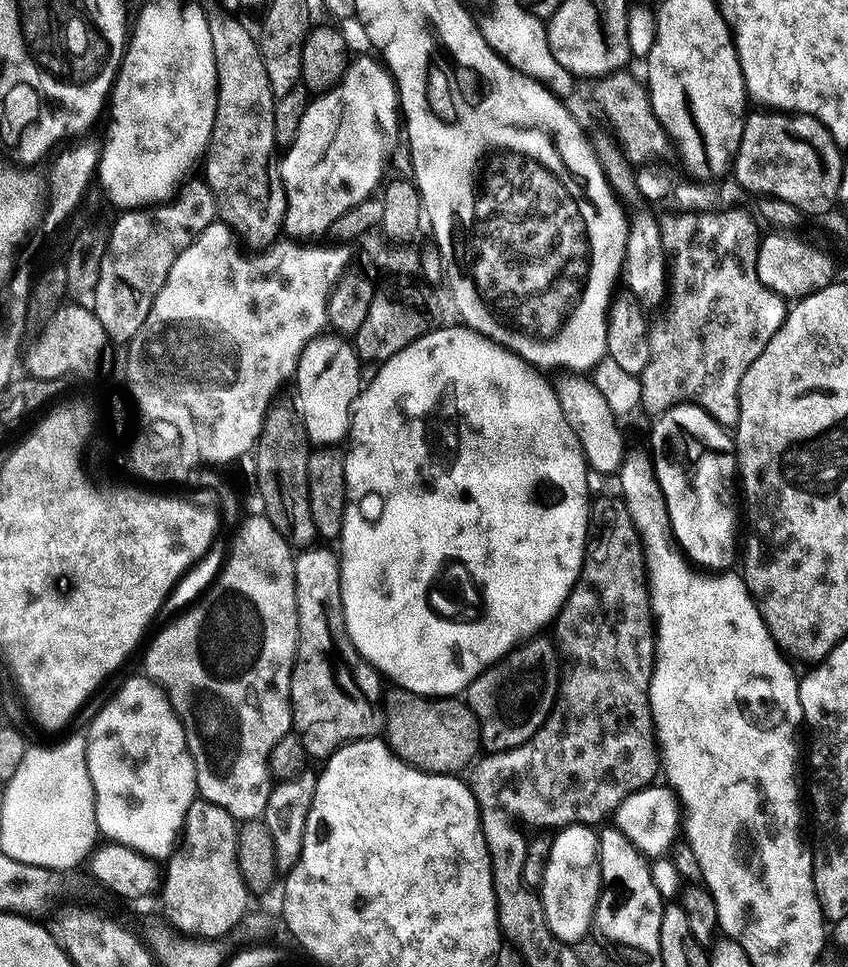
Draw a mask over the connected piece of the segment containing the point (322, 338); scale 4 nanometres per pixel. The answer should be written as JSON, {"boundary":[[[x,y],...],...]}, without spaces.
{"boundary":[[[321,334],[309,341],[294,377],[297,392],[294,407],[300,415],[309,445],[336,446],[347,437],[352,426],[352,410],[362,391],[360,368],[362,361],[345,337]]]}

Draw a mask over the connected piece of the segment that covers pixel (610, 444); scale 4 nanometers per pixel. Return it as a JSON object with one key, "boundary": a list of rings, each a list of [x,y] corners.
{"boundary":[[[580,376],[567,377],[568,380],[562,384],[555,385],[558,394],[558,402],[562,406],[562,414],[566,414],[566,422],[570,422],[570,430],[578,438],[578,442],[584,451],[584,459],[587,460],[589,469],[596,472],[619,473],[620,463],[625,458],[626,447],[624,448],[624,436],[620,433],[621,421],[610,410],[610,402],[602,398],[598,386],[584,380]]]}

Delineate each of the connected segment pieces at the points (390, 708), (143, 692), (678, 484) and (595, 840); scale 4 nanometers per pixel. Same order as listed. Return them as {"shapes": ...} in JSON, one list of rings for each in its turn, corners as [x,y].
{"shapes":[[[[396,690],[385,703],[386,743],[404,763],[424,772],[451,775],[467,769],[481,749],[480,727],[467,703],[457,697],[424,697]]],[[[143,674],[132,676],[104,705],[86,731],[86,762],[96,795],[96,821],[105,841],[132,848],[153,862],[167,861],[176,851],[184,819],[198,798],[194,758],[188,753],[186,734],[168,695]]],[[[679,404],[653,420],[647,447],[676,547],[697,569],[731,569],[738,560],[738,469],[733,433],[696,404]]],[[[568,824],[552,837],[549,860],[546,862],[545,877],[538,889],[542,910],[546,914],[546,926],[562,942],[573,946],[587,932],[593,931],[592,919],[596,913],[596,903],[600,897],[600,838],[595,827],[587,824]]]]}

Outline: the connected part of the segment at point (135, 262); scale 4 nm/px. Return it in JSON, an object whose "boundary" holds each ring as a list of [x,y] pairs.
{"boundary":[[[188,178],[181,183],[178,191],[167,202],[156,202],[151,206],[124,210],[119,213],[116,221],[111,221],[109,244],[106,246],[105,257],[102,258],[101,273],[98,274],[97,292],[93,296],[92,311],[95,312],[98,322],[102,322],[104,335],[109,341],[124,340],[130,342],[142,330],[158,292],[162,290],[170,274],[170,266],[206,230],[206,226],[217,223],[218,209],[216,199],[212,193],[212,186],[207,179],[192,180]]]}

